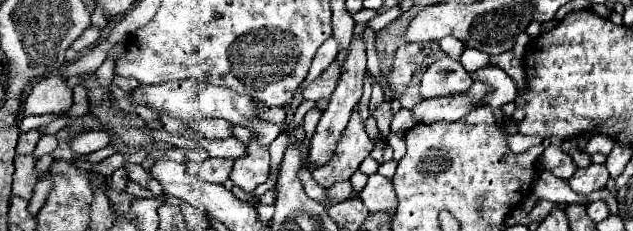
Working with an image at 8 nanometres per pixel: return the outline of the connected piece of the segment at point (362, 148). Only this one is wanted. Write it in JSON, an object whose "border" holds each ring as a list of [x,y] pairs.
{"border":[[[357,107],[353,109],[349,125],[343,131],[333,161],[329,161],[327,167],[315,169],[311,175],[321,187],[329,189],[339,181],[347,181],[359,169],[361,161],[371,153],[371,149],[373,149],[373,141],[365,133],[365,121],[361,119]]]}

